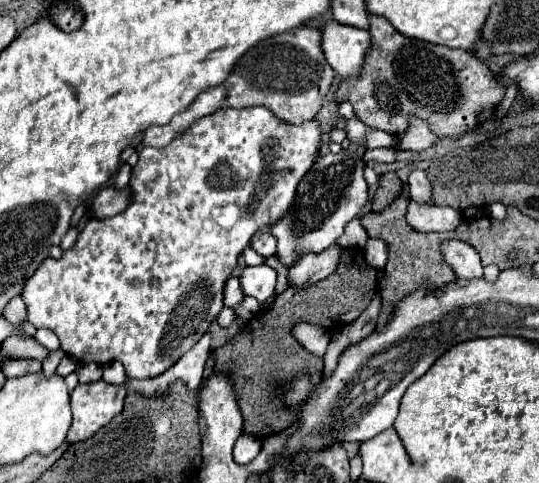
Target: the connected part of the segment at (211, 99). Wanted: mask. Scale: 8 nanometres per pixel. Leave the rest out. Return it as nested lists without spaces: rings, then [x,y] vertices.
[[[298,26],[294,32],[282,32],[278,36],[270,36],[270,40],[262,40],[262,44],[256,44],[256,48],[250,48],[242,60],[234,66],[234,72],[218,84],[218,88],[208,88],[194,100],[192,108],[186,108],[186,112],[180,112],[170,120],[166,126],[154,126],[150,128],[142,144],[162,148],[168,146],[170,140],[176,136],[182,136],[198,118],[208,116],[214,110],[222,108],[248,108],[248,106],[264,106],[284,124],[302,124],[306,120],[312,120],[318,110],[322,108],[322,102],[326,98],[326,92],[330,90],[334,80],[334,70],[330,64],[326,64],[326,58],[320,48],[320,34],[312,26]]]

